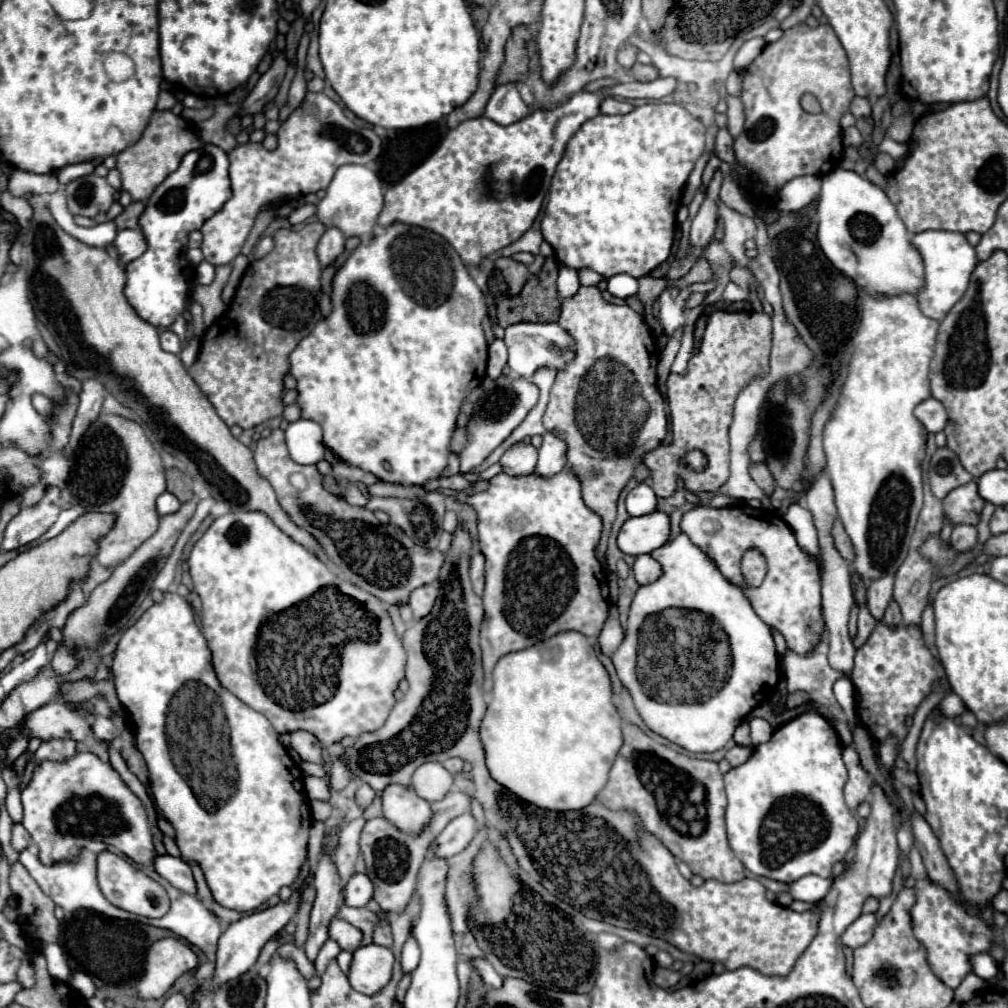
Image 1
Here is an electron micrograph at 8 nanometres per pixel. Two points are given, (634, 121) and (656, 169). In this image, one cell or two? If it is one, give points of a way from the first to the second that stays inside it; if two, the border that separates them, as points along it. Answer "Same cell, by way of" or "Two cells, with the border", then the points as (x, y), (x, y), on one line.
Same cell, by way of (634, 148)

